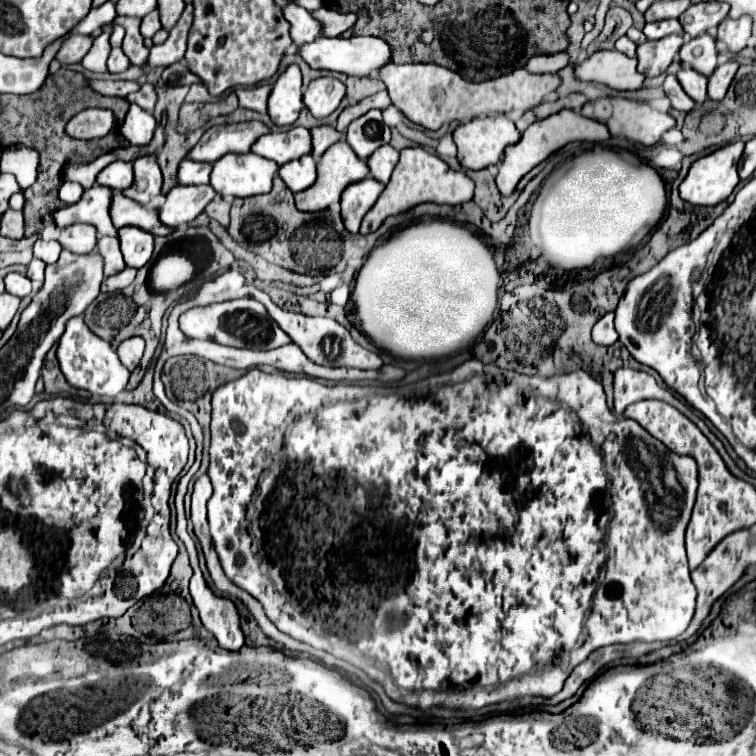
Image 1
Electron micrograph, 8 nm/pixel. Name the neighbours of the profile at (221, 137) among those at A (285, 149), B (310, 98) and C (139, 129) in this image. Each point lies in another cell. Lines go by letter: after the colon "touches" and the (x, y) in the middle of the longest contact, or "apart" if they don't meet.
A: touches (257, 140)
B: apart
C: apart

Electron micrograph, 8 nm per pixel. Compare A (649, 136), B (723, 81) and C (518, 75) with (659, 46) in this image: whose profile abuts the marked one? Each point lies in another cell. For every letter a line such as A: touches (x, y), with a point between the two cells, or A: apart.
A: apart
B: apart
C: apart

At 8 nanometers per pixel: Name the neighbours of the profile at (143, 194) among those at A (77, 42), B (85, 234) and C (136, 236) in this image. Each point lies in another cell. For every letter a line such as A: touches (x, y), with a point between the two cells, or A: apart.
A: apart
B: apart
C: apart

